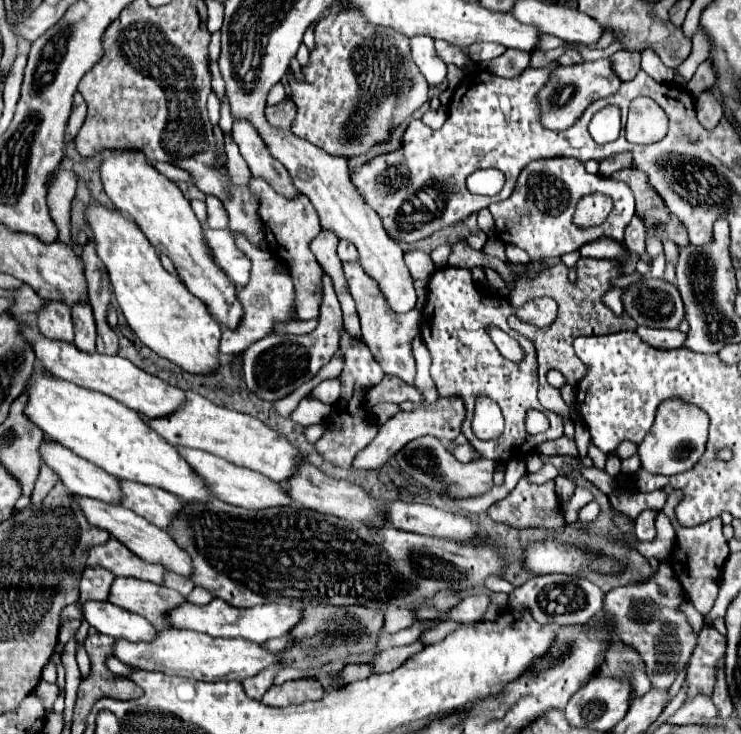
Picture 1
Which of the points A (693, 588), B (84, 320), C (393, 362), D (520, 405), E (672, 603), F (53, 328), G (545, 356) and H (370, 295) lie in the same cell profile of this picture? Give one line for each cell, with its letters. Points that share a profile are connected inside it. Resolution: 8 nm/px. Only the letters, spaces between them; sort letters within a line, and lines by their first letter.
A
B
C H
D
E
F
G

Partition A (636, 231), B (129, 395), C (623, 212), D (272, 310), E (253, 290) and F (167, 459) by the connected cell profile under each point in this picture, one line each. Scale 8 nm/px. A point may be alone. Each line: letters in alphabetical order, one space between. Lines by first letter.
A
B
C
D E
F

